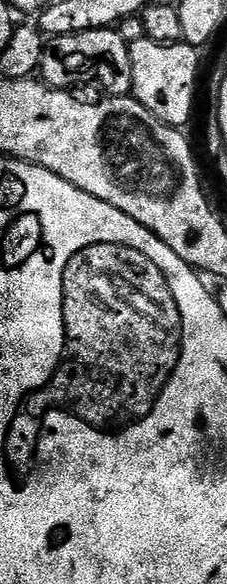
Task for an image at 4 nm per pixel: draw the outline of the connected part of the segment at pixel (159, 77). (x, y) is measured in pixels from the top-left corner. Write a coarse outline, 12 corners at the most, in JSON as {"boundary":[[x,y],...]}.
{"boundary":[[130,45],[131,93],[157,119],[187,127],[199,53]]}

